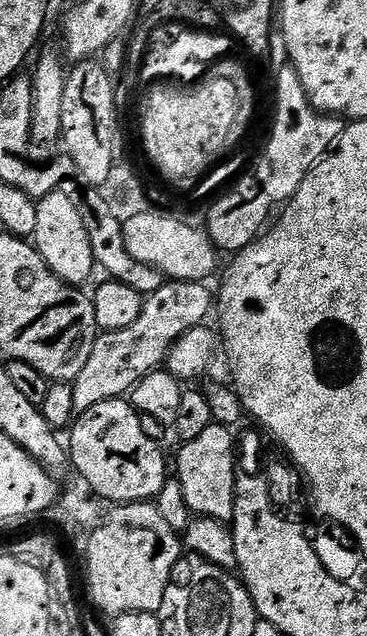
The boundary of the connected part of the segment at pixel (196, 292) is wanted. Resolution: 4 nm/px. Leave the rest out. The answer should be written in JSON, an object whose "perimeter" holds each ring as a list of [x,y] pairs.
{"perimeter":[[[166,280],[159,287],[159,291],[148,294],[141,306],[141,314],[131,327],[123,327],[123,331],[102,332],[97,338],[95,347],[91,347],[91,359],[87,359],[87,367],[78,375],[76,381],[72,382],[73,394],[75,395],[75,407],[78,414],[86,413],[95,403],[104,401],[116,401],[124,398],[139,383],[141,377],[149,373],[158,372],[166,364],[169,352],[173,345],[184,333],[198,328],[201,321],[209,313],[209,308],[214,308],[215,297],[209,294],[210,286],[196,281],[174,281]]]}

